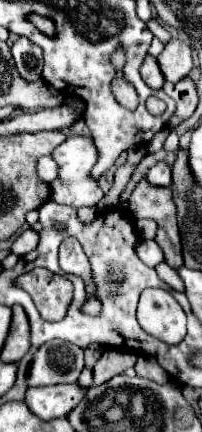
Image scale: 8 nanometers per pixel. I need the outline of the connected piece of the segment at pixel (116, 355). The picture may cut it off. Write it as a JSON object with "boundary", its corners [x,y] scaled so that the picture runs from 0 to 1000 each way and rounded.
{"boundary":[[[510,813],[510,826],[460,850],[460,868],[470,868],[460,891],[510,891],[550,873],[599,868],[629,850],[658,850],[668,836],[678,822],[649,822],[649,813]]]}

